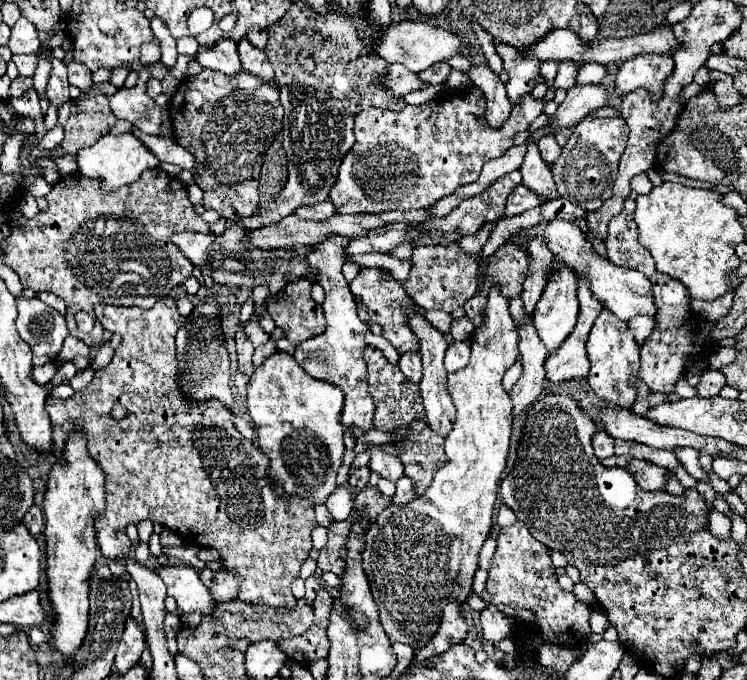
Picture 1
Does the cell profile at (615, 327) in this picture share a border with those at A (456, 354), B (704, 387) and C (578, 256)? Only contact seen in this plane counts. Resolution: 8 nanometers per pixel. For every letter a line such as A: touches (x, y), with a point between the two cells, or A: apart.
A: apart
B: apart
C: touches (615, 315)

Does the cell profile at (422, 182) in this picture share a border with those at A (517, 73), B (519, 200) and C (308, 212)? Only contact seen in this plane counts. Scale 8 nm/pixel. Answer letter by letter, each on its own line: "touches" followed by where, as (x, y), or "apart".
A: touches (521, 98)
B: apart
C: touches (333, 204)

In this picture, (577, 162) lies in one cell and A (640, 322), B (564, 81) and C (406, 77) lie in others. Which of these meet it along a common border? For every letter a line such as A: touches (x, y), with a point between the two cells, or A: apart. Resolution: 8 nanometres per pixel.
A: apart
B: apart
C: apart

